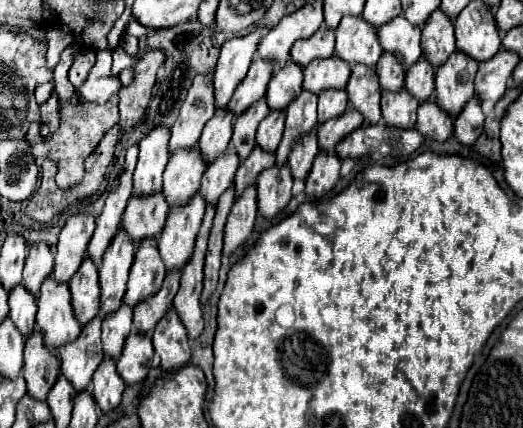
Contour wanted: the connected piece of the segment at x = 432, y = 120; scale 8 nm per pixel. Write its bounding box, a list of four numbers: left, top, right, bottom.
[415,100,453,142]

